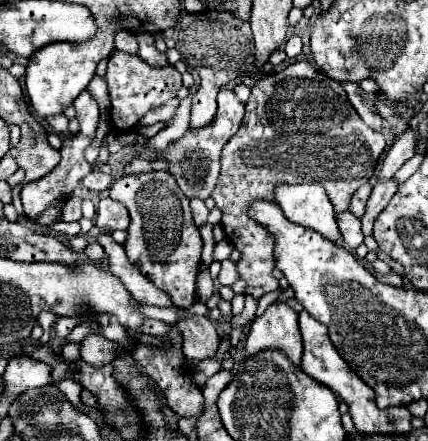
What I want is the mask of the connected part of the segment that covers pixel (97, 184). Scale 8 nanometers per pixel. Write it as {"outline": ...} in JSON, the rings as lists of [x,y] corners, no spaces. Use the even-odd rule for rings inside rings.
{"outline":[[[89,172],[89,174],[81,180],[81,184],[83,184],[85,188],[89,188],[89,190],[97,190],[97,192],[109,188],[111,182],[113,182],[111,174],[101,174],[101,172]]]}

